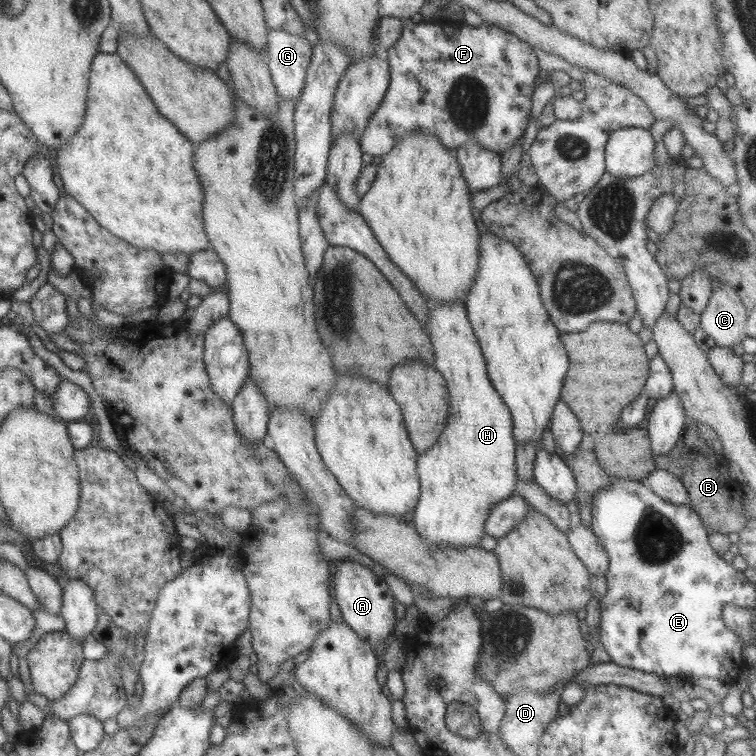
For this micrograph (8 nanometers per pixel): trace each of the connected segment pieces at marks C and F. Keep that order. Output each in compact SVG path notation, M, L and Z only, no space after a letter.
M720 284L716 290L711 291L705 310L700 314L700 329L713 339L715 345L732 349L735 344L742 343L743 337L746 336L747 317L748 310L745 310L737 291Z
M416 18L408 19L402 29L399 39L393 46L390 46L383 53L389 66L389 82L387 90L379 103L379 106L373 115L369 117L367 125L364 127L360 137L360 147L362 152L366 152L372 156L382 157L389 153L395 142L398 142L405 134L411 132L422 132L422 134L431 134L438 138L439 142L447 149L458 150L465 142L475 142L481 147L495 151L495 153L503 153L511 144L521 138L527 125L527 119L530 117L530 108L532 104L532 94L535 88L535 76L538 75L537 60L533 54L531 47L521 41L517 36L495 28L491 25L482 24L480 26L468 26L466 24L451 24L451 26L437 26L437 24L420 24Z

